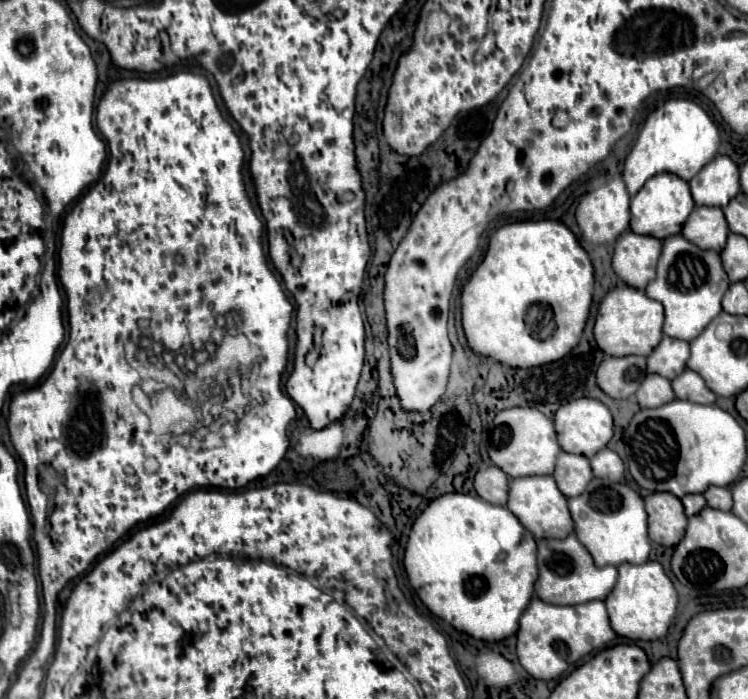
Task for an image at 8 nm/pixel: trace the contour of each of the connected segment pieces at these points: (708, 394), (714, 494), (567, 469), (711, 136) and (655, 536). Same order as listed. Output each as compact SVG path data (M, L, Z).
M688 368L680 376L676 376L676 380L672 380L672 388L676 398L680 400L688 400L696 404L712 404L716 400L716 394L708 390L704 380Z
M708 488L704 492L704 498L710 508L716 510L730 510L732 508L732 496L728 488Z
M560 452L556 460L554 480L566 498L580 496L584 488L588 486L588 482L592 480L592 468L590 468L588 458Z
M680 98L668 100L660 112L648 116L634 148L626 158L622 180L626 182L628 194L634 196L648 178L660 172L676 174L686 182L692 180L692 176L696 176L718 154L719 146L718 128L698 104Z
M654 492L644 498L648 512L648 536L660 546L676 546L684 536L686 514L682 502L668 492Z

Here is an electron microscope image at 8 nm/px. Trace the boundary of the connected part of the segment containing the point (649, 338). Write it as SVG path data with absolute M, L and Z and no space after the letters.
M616 286L600 302L596 326L594 326L594 338L600 350L608 356L616 356L616 358L630 354L648 356L662 340L662 324L664 324L664 308L660 302L648 298L642 290Z

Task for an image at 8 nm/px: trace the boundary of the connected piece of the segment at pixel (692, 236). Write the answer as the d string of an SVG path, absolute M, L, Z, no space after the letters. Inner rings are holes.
M696 206L682 228L682 236L686 240L692 240L692 244L698 248L720 252L728 238L728 224L722 210Z

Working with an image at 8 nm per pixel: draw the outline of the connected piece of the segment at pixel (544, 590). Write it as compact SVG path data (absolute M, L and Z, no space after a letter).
M574 534L562 540L538 542L538 580L534 584L536 596L548 604L584 604L590 600L604 600L616 584L616 566L598 568L590 552L576 540Z

